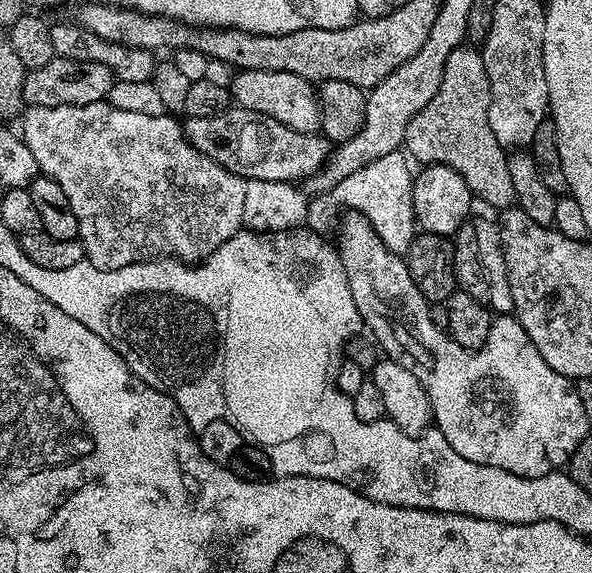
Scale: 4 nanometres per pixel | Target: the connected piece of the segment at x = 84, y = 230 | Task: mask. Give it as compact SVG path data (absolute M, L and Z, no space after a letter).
M106 101L93 105L37 105L28 106L24 110L21 116L21 137L25 145L29 145L29 153L33 153L33 161L37 161L40 172L57 181L65 197L69 197L69 205L73 208L73 214L77 216L78 240L83 245L84 256L93 261L97 269L121 269L125 265L147 263L151 259L180 259L183 263L194 265L208 259L221 245L225 245L225 241L229 241L229 237L233 237L243 227L247 180L217 165L217 161L205 157L205 153L197 150L183 134L183 123L175 119L178 118L167 113L157 117L149 117L149 113L128 113L126 109L117 109Z

